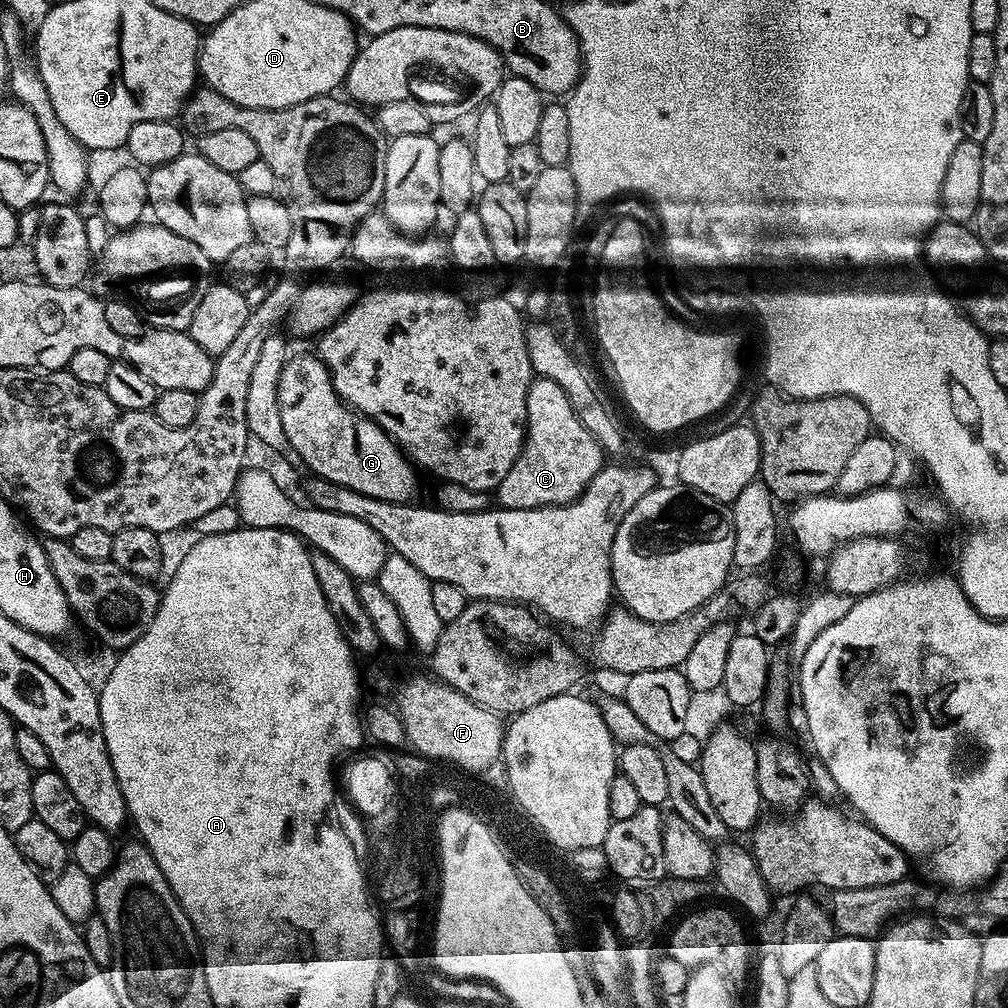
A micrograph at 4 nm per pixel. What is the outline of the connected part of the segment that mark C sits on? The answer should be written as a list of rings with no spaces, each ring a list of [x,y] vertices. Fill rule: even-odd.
[[[543,378],[533,379],[526,394],[526,418],[528,423],[524,434],[524,445],[514,462],[510,466],[510,474],[502,478],[502,482],[494,490],[502,508],[545,508],[548,504],[568,504],[577,500],[586,490],[586,486],[606,464],[606,453],[600,443],[593,438],[590,430],[582,426],[582,422],[574,414],[570,406],[570,398],[558,386],[558,382],[550,382]]]

